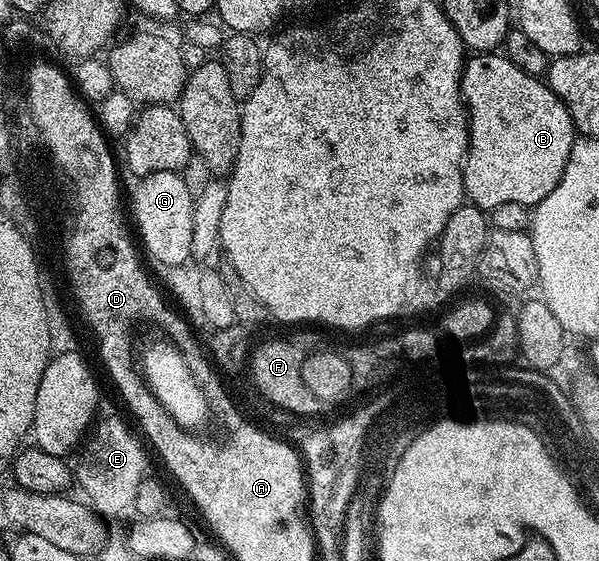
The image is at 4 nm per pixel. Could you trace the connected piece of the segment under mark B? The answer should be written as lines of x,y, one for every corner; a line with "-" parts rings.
479,52
466,59
461,83
467,108
467,157
463,159
463,188
466,197
480,210
489,212
497,204
534,207
561,180
577,131
565,104
542,77
526,74
499,52

